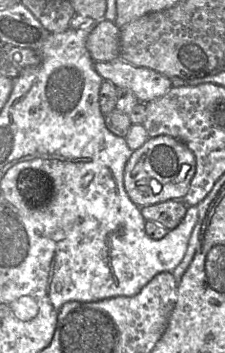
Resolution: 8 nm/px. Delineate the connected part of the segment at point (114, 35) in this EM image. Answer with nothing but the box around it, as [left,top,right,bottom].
[86,19,120,62]

